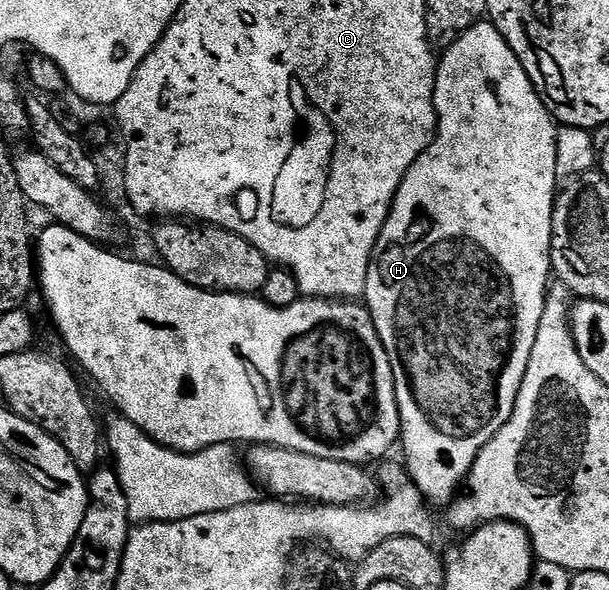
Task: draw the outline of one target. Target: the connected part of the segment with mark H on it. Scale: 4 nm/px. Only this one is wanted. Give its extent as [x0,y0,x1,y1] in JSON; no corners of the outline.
[364,19,560,506]

